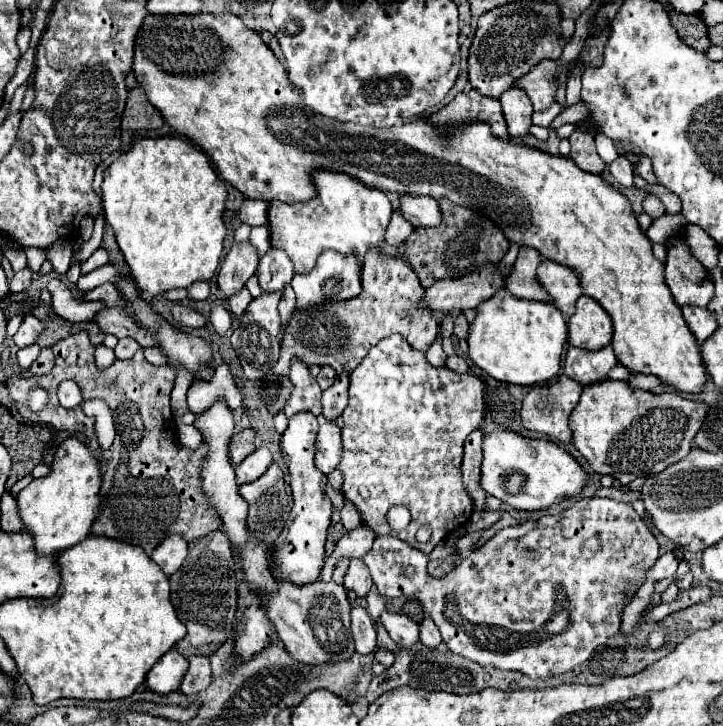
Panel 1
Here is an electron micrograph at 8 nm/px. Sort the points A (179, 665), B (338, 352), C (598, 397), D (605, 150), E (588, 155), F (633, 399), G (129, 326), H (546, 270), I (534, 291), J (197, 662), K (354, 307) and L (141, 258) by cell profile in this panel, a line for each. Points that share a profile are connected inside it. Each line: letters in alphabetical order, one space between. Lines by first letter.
A
B K
C F
D
E
G
H
I
J
L

